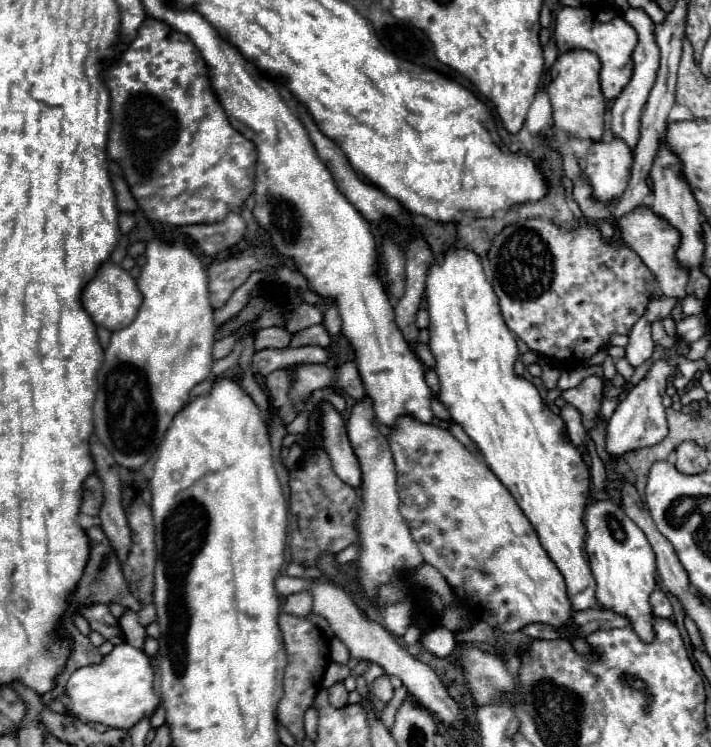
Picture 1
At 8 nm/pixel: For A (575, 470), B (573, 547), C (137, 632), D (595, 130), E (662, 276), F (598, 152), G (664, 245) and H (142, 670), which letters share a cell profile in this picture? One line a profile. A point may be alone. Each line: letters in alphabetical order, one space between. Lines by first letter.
A B
C
D
E G
F
H

